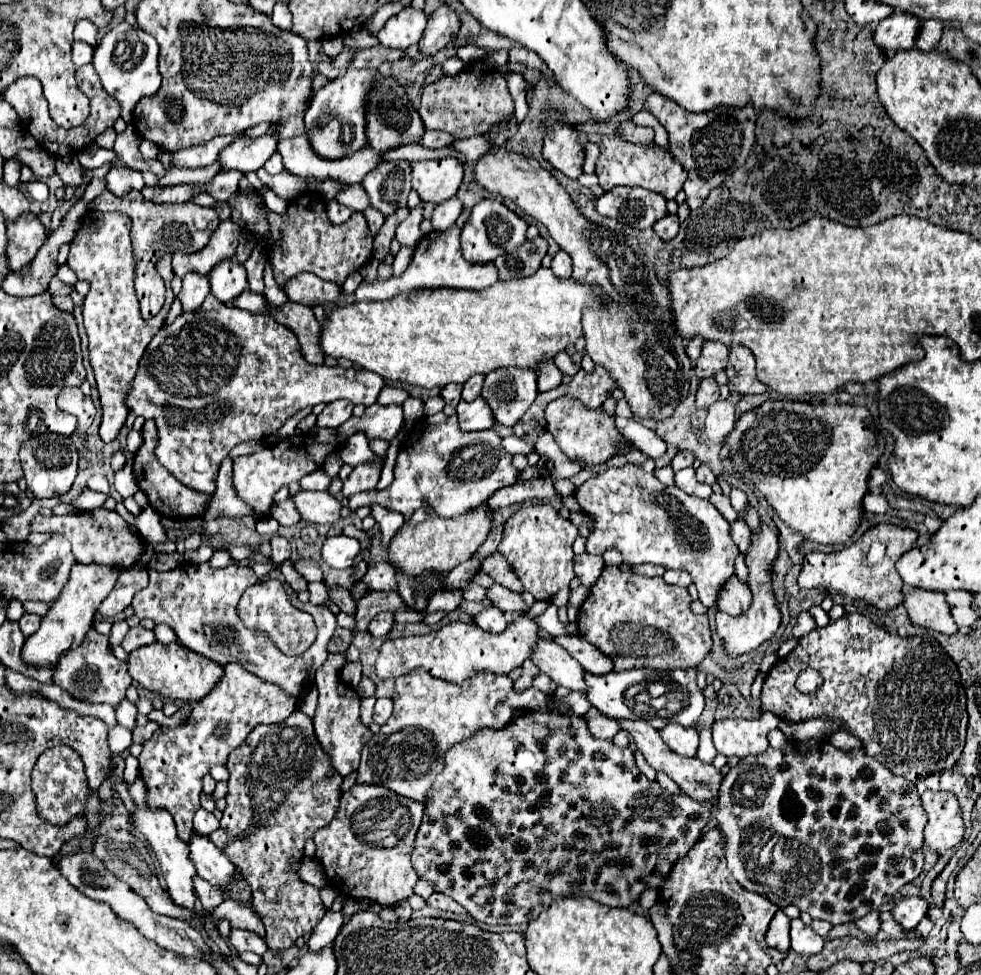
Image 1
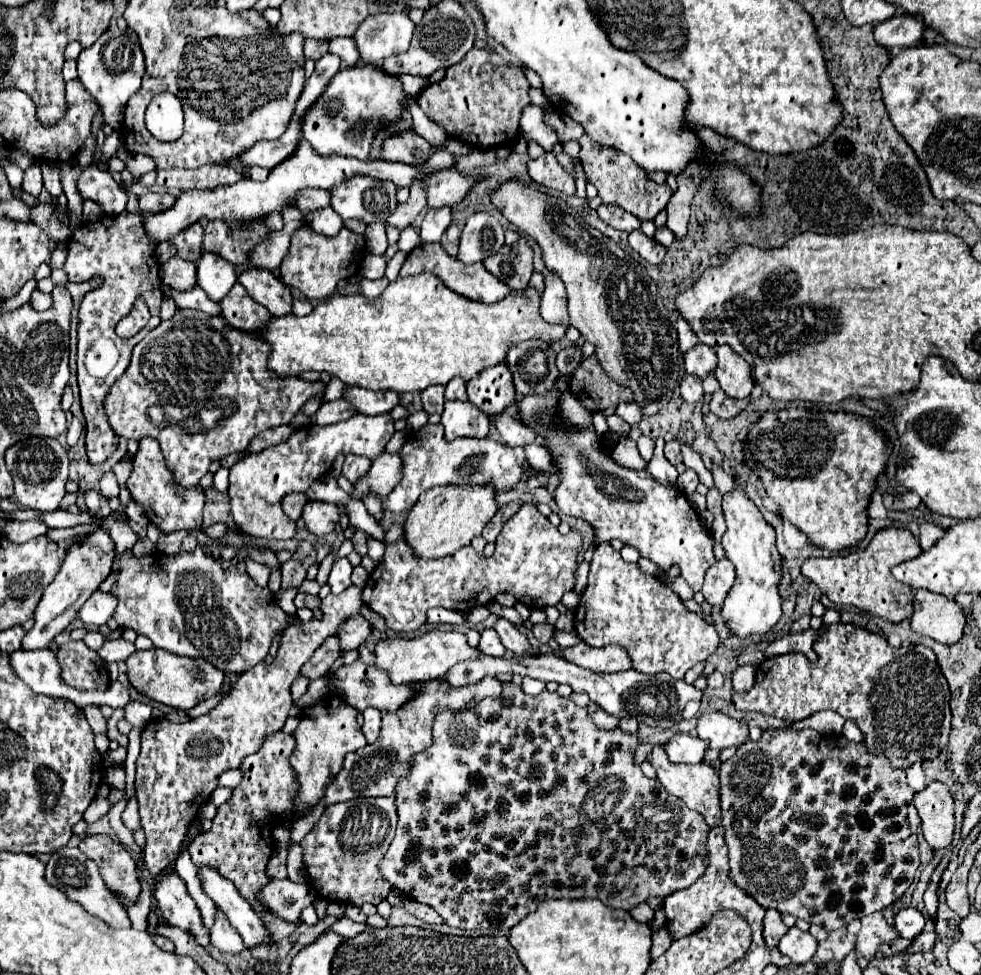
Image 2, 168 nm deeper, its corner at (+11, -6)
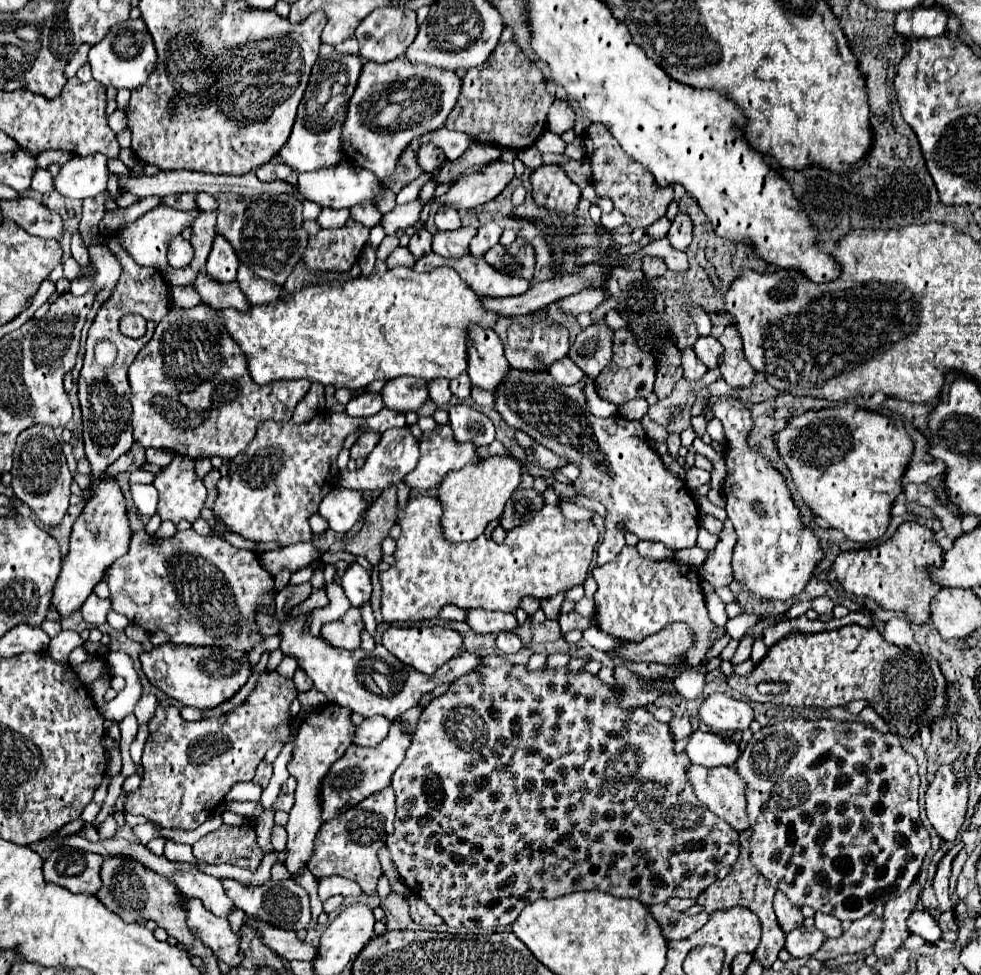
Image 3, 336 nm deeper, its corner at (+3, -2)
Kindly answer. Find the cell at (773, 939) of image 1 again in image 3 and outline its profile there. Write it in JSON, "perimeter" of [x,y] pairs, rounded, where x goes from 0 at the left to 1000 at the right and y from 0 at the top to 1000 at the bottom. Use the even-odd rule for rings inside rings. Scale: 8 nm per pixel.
{"perimeter":[[[796,915],[790,917],[788,929],[790,929],[792,946],[794,946],[794,950],[796,950],[796,954],[800,958],[819,950],[819,937],[817,937],[817,933],[812,929],[808,929]]]}

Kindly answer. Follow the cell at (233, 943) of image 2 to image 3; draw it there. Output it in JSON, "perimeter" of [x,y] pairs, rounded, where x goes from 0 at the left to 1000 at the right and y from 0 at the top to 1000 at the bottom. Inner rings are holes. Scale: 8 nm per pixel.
{"perimeter":[[[185,894],[176,898],[180,911],[195,921],[203,921],[207,929],[223,942],[233,942],[240,933],[238,923],[227,915],[227,909],[219,898],[211,898],[207,894]]]}

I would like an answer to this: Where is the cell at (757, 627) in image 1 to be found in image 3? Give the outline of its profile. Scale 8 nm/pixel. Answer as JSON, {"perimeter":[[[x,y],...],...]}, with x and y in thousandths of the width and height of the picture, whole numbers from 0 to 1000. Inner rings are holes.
{"perimeter":[[[739,410],[727,412],[723,418],[737,433],[743,453],[739,462],[743,486],[737,496],[737,509],[741,513],[741,529],[751,546],[751,558],[747,566],[749,595],[772,615],[802,617],[821,603],[833,574],[839,572],[835,554],[825,544],[825,539],[817,537],[814,523],[806,513],[806,505],[800,498],[798,488],[780,468],[764,462],[759,449],[768,433],[761,416],[751,410]]]}

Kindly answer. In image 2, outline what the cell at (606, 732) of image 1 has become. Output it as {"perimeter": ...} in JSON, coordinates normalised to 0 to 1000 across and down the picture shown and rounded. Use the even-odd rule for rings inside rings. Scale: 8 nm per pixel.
{"perimeter":[[[600,722],[598,726],[600,726],[600,730],[602,730],[604,741],[607,741],[611,747],[615,747],[615,749],[625,749],[625,747],[629,747],[631,736],[627,736],[627,734],[623,734],[623,732],[617,732],[613,726],[609,726],[609,722]]]}

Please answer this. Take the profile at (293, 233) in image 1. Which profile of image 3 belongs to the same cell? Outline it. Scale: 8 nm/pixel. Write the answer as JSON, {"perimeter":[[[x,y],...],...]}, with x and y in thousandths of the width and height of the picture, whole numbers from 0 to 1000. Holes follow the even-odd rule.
{"perimeter":[[[356,226],[346,236],[327,236],[315,242],[309,271],[315,279],[356,279],[376,246],[376,234]]]}

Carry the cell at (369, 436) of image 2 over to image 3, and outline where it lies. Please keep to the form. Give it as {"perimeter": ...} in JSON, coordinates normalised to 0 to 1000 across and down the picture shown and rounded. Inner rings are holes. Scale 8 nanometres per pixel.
{"perimeter":[[[390,418],[386,425],[376,429],[358,429],[352,423],[327,423],[317,433],[301,435],[301,433],[278,433],[272,431],[264,435],[264,443],[260,451],[244,466],[240,472],[235,472],[233,486],[227,488],[221,496],[223,509],[219,513],[217,527],[225,531],[229,539],[233,539],[238,546],[246,548],[252,554],[264,554],[264,556],[286,556],[286,560],[303,558],[303,556],[315,556],[319,552],[319,546],[315,542],[315,529],[323,525],[325,513],[344,501],[346,496],[346,480],[344,480],[344,466],[350,459],[350,451],[360,443],[394,443],[399,439],[411,439],[413,437],[413,425],[403,423],[397,418]]]}

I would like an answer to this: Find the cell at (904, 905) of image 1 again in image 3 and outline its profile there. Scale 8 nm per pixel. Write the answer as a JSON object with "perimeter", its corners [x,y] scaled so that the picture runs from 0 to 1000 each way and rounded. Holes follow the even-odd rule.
{"perimeter":[[[931,933],[929,939],[925,942],[925,950],[931,958],[943,962],[945,966],[955,966],[959,962],[955,944],[945,933]]]}

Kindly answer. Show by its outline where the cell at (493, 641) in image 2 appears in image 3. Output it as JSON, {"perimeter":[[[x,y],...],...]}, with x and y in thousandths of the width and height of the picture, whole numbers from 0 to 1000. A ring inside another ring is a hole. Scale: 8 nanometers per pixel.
{"perimeter":[[[509,648],[507,650],[507,665],[513,671],[525,671],[531,665],[531,656],[523,648]]]}

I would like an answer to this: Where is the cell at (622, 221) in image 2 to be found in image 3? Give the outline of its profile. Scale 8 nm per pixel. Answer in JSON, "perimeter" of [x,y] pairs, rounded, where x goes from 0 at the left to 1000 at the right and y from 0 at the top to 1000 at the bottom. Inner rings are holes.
{"perimeter":[[[625,213],[625,217],[613,219],[613,230],[615,230],[619,236],[627,236],[627,234],[631,234],[631,232],[637,230],[637,222],[635,222],[629,213]]]}

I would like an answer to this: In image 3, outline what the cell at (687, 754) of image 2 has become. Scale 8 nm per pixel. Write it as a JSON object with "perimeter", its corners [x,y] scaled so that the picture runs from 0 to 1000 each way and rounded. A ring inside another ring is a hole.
{"perimeter":[[[708,749],[702,755],[698,773],[702,775],[704,784],[713,784],[721,788],[747,786],[753,775],[753,767],[747,761],[741,761],[735,753]]]}

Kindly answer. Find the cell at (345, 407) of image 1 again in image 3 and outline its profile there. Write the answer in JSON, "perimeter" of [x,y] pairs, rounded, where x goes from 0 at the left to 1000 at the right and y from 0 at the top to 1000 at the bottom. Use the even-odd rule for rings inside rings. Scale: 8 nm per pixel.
{"perimeter":[[[366,404],[354,414],[354,425],[356,427],[380,427],[390,418],[390,410],[386,404]]]}

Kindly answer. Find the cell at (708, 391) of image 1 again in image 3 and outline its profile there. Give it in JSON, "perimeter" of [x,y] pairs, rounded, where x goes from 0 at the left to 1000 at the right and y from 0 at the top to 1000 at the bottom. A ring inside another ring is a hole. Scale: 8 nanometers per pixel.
{"perimeter":[[[700,357],[696,361],[696,379],[698,379],[698,388],[700,390],[715,390],[715,386],[721,382],[719,373],[715,373],[708,365],[708,361],[704,357]]]}

